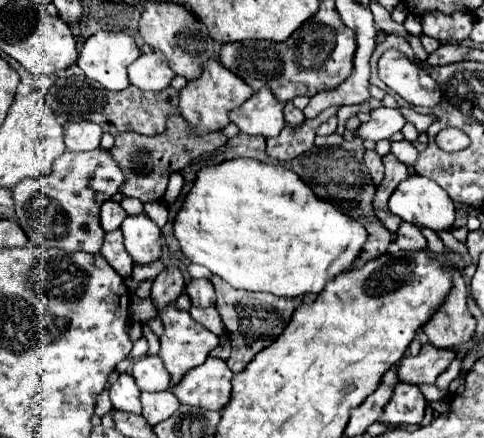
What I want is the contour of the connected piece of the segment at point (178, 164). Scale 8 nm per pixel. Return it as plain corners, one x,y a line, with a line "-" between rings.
172,116
162,136
138,136
138,134
118,136
110,152
126,172
126,180
122,184
124,196
134,196
142,202
162,200
170,172
178,172
198,156
210,152
210,132
194,134
190,132
190,124
182,116

